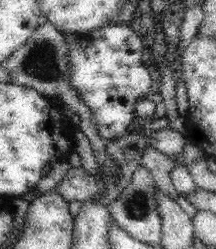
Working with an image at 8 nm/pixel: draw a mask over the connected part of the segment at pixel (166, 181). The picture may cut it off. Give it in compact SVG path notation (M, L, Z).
M147 148L142 153L141 151L141 165L145 165L149 172L153 174L155 182L161 192L173 200L177 204L181 195L174 189L173 182L171 182L170 169L174 167L169 157L161 154L158 150Z

